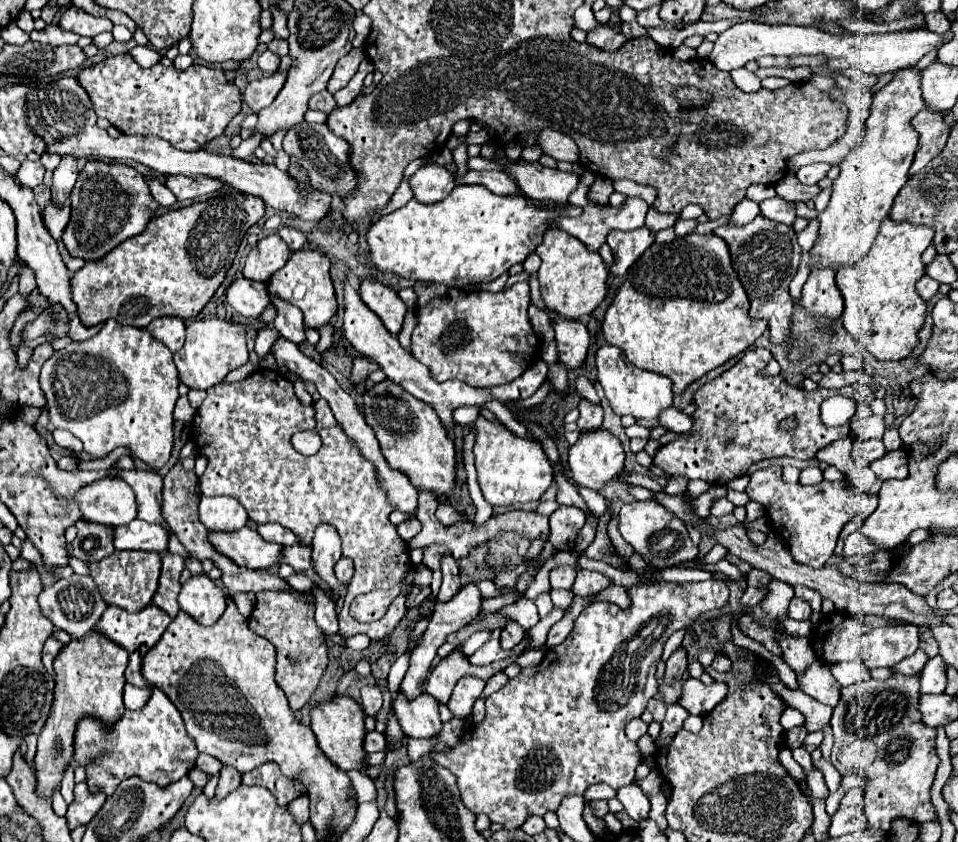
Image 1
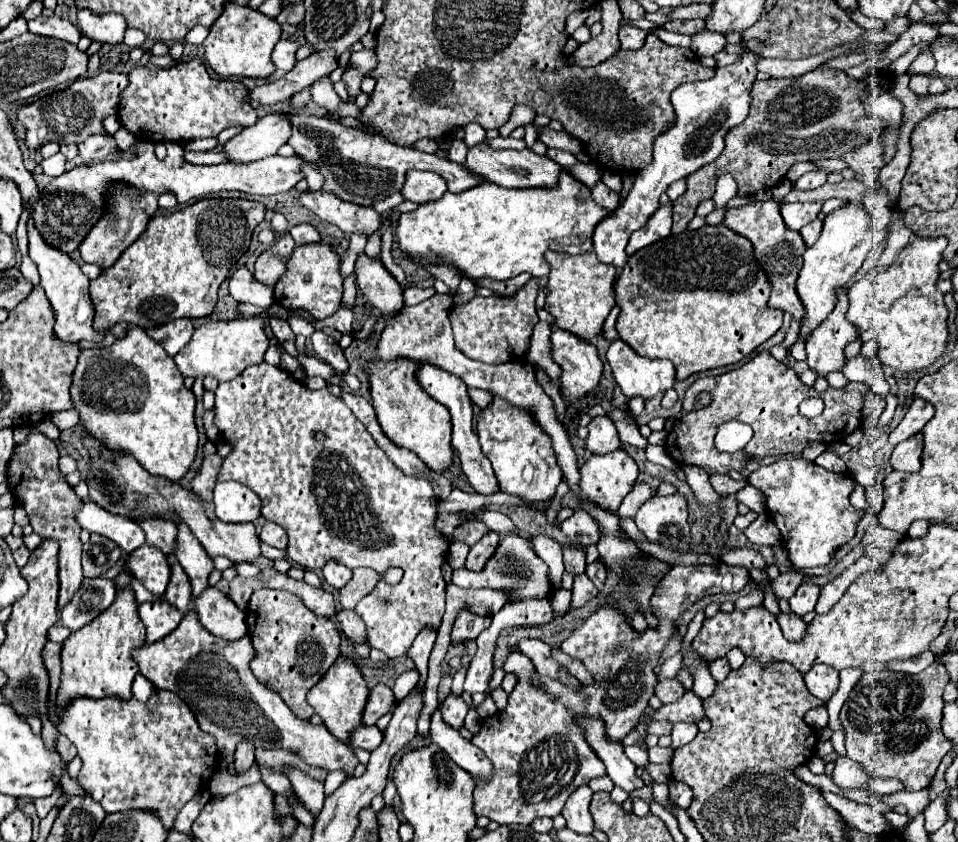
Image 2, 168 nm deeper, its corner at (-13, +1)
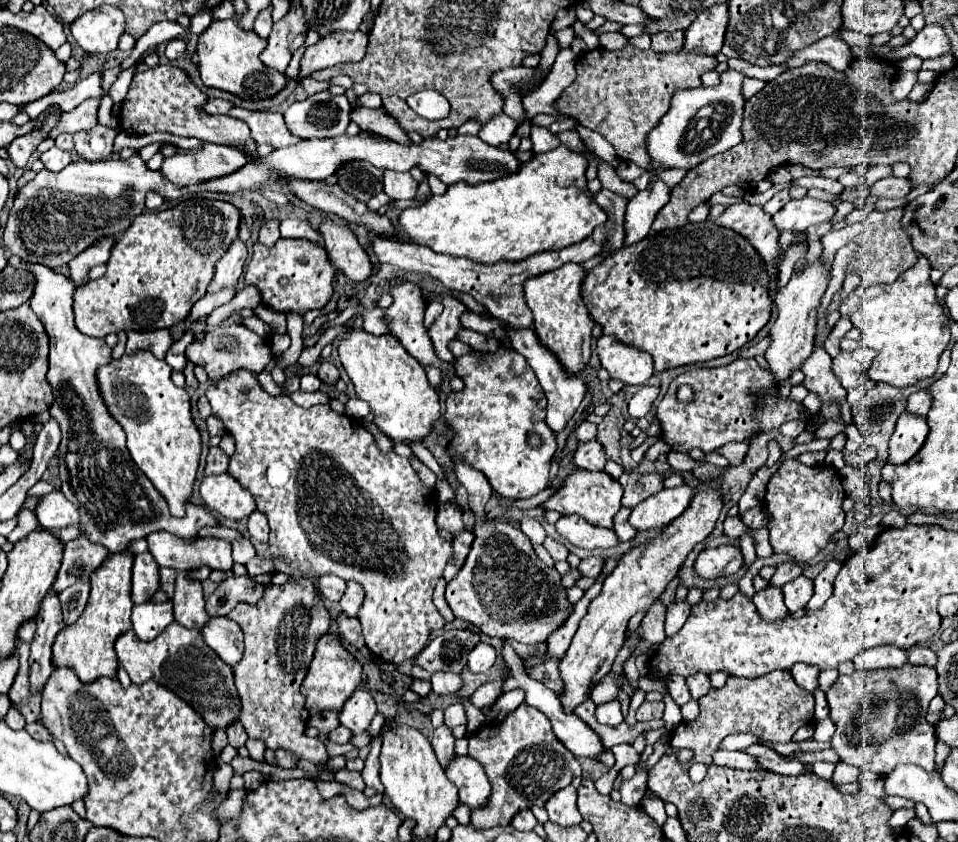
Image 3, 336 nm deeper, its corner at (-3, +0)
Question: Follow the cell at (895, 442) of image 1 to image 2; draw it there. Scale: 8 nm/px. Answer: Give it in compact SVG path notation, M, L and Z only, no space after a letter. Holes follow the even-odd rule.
M915 398L913 404L911 404L911 408L907 410L905 418L901 420L901 424L889 434L889 444L895 446L901 440L907 440L913 434L921 432L923 426L933 418L933 414L935 414L935 408L933 408L931 402L927 402L923 398Z

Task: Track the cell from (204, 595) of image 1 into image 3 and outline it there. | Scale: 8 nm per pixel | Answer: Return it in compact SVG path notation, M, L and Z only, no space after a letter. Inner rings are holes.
M211 617L201 635L225 663L231 667L237 665L243 655L243 633L235 621L229 621L229 617Z

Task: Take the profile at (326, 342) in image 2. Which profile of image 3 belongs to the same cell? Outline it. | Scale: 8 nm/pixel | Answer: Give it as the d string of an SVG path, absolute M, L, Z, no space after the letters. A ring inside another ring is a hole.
M321 361L321 367L319 367L317 377L319 377L323 383L333 385L333 383L339 379L339 371L337 371L337 367L335 367L333 363L329 363L329 361Z

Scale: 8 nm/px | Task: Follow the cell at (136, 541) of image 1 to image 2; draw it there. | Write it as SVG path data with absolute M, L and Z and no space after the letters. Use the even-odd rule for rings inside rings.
M85 502L81 506L81 510L77 510L75 520L79 522L79 526L83 530L87 530L91 534L101 534L101 536L113 540L115 544L125 546L123 548L125 554L129 554L145 544L143 530L137 522L123 518L123 516L115 516L103 508L97 508L95 502Z

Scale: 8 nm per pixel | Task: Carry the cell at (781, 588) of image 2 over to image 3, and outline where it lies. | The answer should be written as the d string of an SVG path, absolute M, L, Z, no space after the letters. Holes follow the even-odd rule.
M781 563L781 565L777 565L775 575L771 577L769 583L775 585L775 587L783 587L787 581L791 581L791 579L795 579L799 575L801 575L801 567L799 565L795 565L795 563Z

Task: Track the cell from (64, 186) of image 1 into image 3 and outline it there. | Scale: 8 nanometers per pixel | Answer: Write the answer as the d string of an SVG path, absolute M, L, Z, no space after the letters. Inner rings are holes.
M97 125L89 131L77 131L75 137L75 151L81 159L87 161L103 161L113 153L113 141L119 129Z

